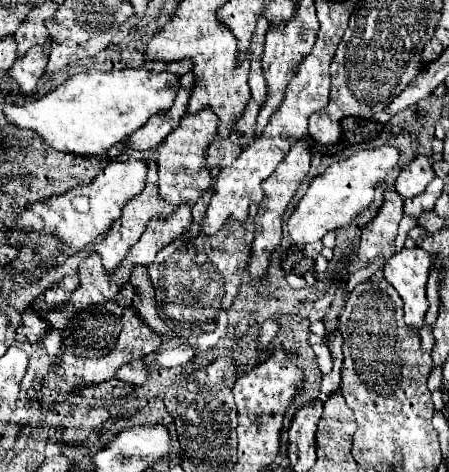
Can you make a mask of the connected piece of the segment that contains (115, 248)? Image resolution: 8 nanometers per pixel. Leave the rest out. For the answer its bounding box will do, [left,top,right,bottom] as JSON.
[95,156,173,272]

